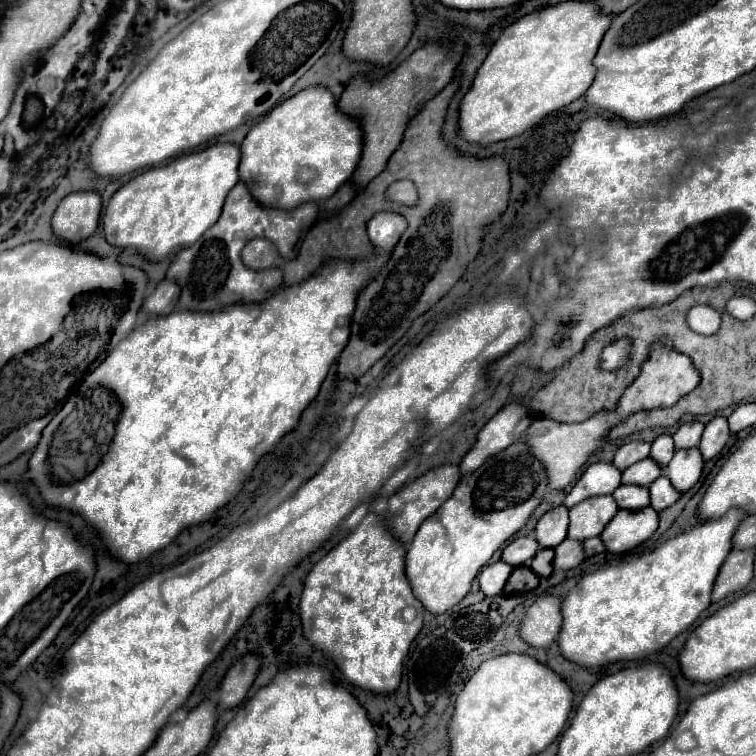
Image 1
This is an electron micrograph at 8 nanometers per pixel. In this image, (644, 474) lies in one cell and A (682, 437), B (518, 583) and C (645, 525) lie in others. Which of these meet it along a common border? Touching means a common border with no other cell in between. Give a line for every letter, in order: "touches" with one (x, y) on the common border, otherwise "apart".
A: apart
B: apart
C: apart

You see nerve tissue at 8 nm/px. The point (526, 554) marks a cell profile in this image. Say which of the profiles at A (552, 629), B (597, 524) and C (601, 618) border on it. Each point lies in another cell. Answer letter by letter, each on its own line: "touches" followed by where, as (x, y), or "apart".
A: apart
B: apart
C: apart

